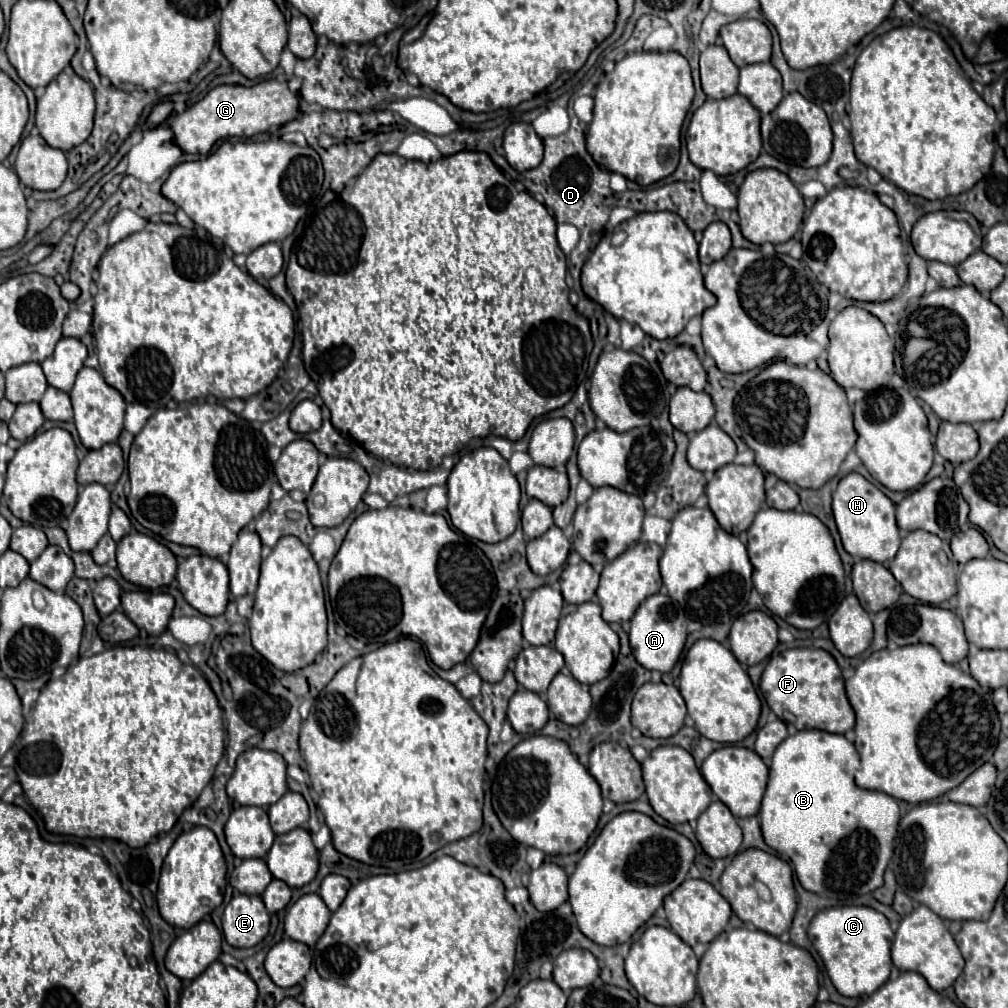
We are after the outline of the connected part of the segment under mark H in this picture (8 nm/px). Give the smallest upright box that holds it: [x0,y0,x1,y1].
[832,472,900,562]

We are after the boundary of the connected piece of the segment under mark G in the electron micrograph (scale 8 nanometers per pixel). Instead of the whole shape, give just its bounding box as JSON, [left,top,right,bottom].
[168,79,300,154]

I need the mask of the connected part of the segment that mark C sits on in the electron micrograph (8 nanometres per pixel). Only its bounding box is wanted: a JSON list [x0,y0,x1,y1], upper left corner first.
[808,906,894,996]

